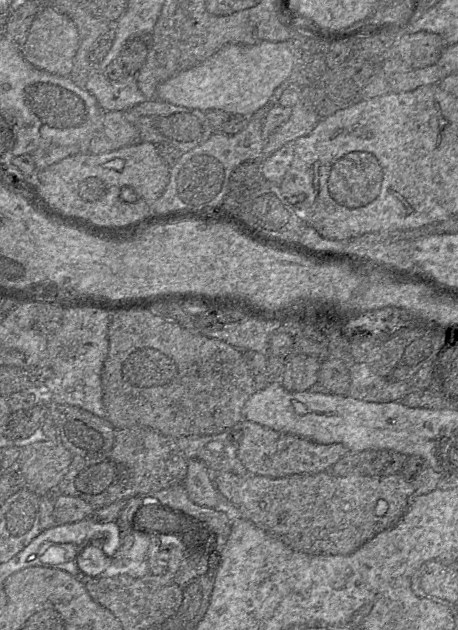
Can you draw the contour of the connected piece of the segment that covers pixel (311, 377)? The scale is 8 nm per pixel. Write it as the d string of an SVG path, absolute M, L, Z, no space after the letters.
M296 355L285 364L279 382L288 392L307 391L318 382L320 364L307 355Z

